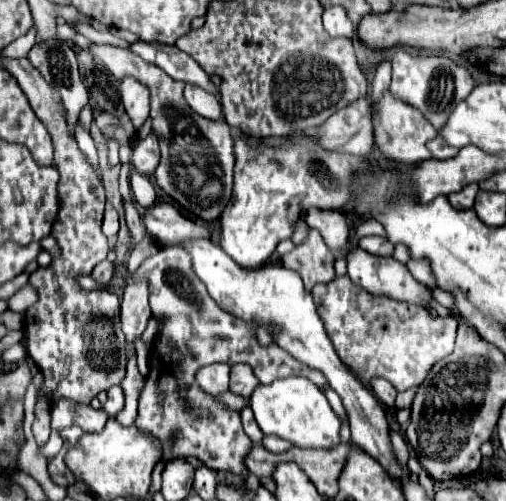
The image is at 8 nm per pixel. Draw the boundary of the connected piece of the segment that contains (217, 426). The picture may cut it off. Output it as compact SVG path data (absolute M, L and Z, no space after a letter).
M164 247L160 253L146 259L134 275L148 277L152 315L160 319L158 335L150 347L150 373L138 399L138 417L134 425L160 439L160 461L170 461L178 455L198 457L214 471L228 471L246 479L250 471L244 459L252 449L252 441L242 429L240 411L228 409L222 401L200 389L196 383L198 369L212 363L248 363L256 371L260 383L300 375L314 381L320 389L324 387L326 377L322 377L316 369L294 361L294 357L278 345L262 347L248 323L220 309L208 295L206 285L202 285L194 273L192 257L186 249Z

